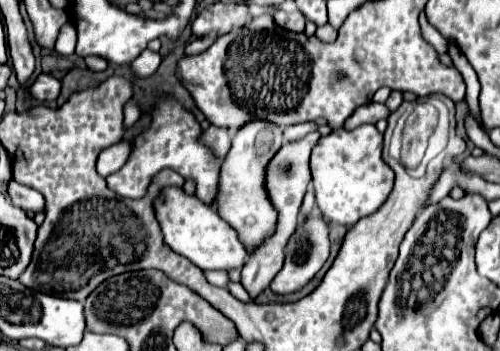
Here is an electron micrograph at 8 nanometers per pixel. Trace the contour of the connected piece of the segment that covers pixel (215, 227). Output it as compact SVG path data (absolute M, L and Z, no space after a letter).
M175 187L163 189L163 197L155 199L155 217L161 225L165 245L169 245L175 253L193 261L203 271L237 269L243 267L249 257L243 243L237 239L235 229L229 223L225 223L211 205L199 201L195 195L187 195L183 189Z

